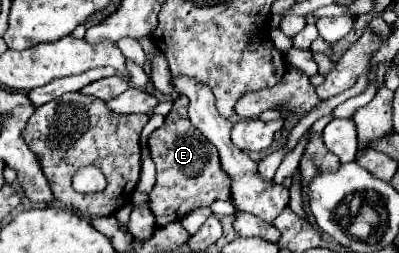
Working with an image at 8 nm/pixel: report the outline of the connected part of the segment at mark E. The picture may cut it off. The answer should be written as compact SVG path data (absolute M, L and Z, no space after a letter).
M178 95L164 125L150 135L148 149L156 163L156 185L148 193L148 205L156 217L156 225L162 227L180 221L196 207L230 197L228 175L220 167L216 147L188 119L188 97Z

